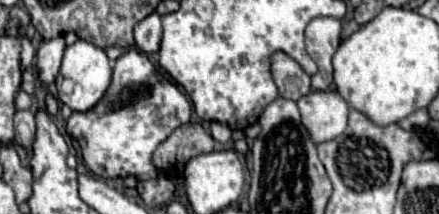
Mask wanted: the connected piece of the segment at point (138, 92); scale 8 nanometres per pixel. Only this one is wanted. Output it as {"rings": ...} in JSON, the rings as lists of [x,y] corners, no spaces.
{"rings":[[[128,50],[114,64],[110,90],[88,112],[72,112],[66,132],[78,140],[82,156],[90,172],[100,178],[136,176],[148,180],[156,176],[152,152],[164,142],[178,126],[188,124],[192,106],[178,86],[156,68],[140,50]]]}

